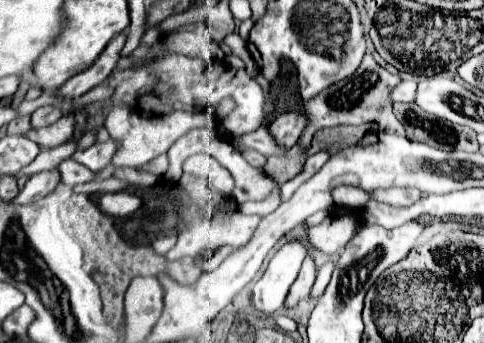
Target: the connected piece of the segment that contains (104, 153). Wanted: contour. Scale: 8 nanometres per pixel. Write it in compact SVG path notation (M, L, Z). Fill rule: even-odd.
M107 138L105 142L95 142L91 148L75 152L73 160L77 160L79 164L87 166L93 172L101 172L111 164L117 148L119 148L119 142L115 138Z

